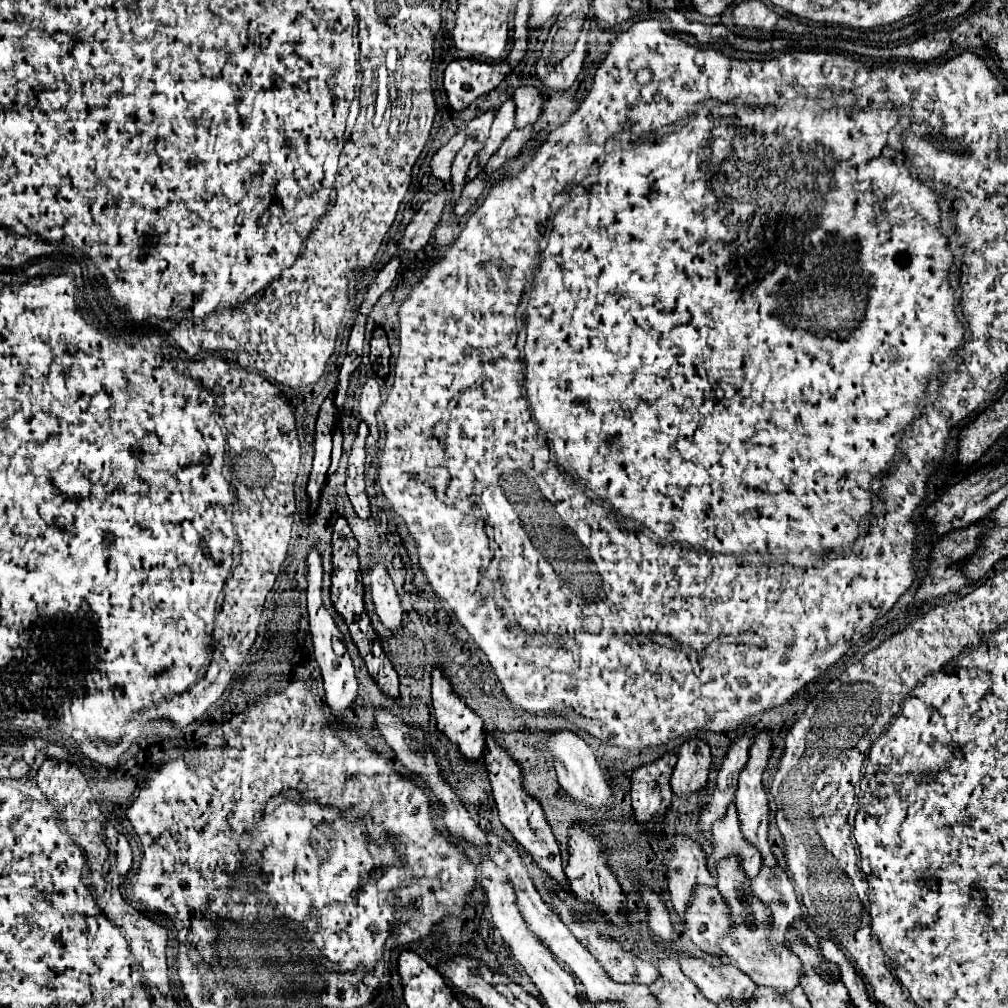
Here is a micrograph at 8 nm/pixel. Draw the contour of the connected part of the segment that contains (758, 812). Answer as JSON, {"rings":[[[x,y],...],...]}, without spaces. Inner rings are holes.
{"rings":[[[760,732],[750,748],[750,758],[746,762],[746,766],[742,768],[740,772],[740,780],[738,780],[738,790],[736,790],[736,808],[738,808],[738,820],[740,820],[740,828],[742,828],[742,834],[744,838],[754,844],[758,850],[762,848],[762,864],[768,866],[768,868],[774,868],[776,866],[776,858],[772,856],[772,850],[770,850],[770,844],[768,844],[768,800],[766,800],[766,792],[764,792],[764,786],[762,786],[762,774],[764,774],[764,768],[768,764],[768,758],[770,758],[770,736],[768,732]],[[756,840],[762,840],[762,846],[758,846]]]}

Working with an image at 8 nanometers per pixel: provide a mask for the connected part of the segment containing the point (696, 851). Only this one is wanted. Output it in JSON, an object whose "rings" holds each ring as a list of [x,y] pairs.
{"rings":[[[676,836],[674,838],[674,858],[670,860],[668,864],[668,892],[670,892],[670,900],[672,900],[672,906],[676,910],[676,914],[682,918],[682,924],[688,926],[684,922],[684,910],[690,906],[692,898],[694,898],[694,888],[700,886],[716,887],[717,879],[713,876],[710,876],[708,868],[706,868],[706,860],[704,860],[704,852],[700,848],[698,842],[686,838],[686,836]]]}

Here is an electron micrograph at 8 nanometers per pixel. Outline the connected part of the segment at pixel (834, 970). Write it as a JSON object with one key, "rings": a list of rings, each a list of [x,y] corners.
{"rings":[[[822,960],[820,962],[822,966],[820,968],[820,976],[828,982],[840,982],[840,970],[838,970],[838,964],[836,962],[830,962],[830,960]]]}

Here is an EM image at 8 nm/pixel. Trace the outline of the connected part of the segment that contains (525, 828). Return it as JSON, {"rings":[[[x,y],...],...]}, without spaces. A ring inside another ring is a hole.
{"rings":[[[486,736],[486,770],[490,772],[490,784],[494,790],[494,800],[496,800],[498,812],[500,812],[500,820],[506,826],[506,830],[532,856],[534,864],[560,886],[562,892],[570,892],[568,878],[564,874],[564,866],[562,866],[562,858],[560,858],[560,848],[558,848],[558,842],[556,842],[546,818],[544,818],[542,806],[538,804],[538,800],[534,800],[532,796],[528,796],[524,792],[518,764],[512,760],[512,756],[504,748],[500,748],[492,740],[492,736]]]}

